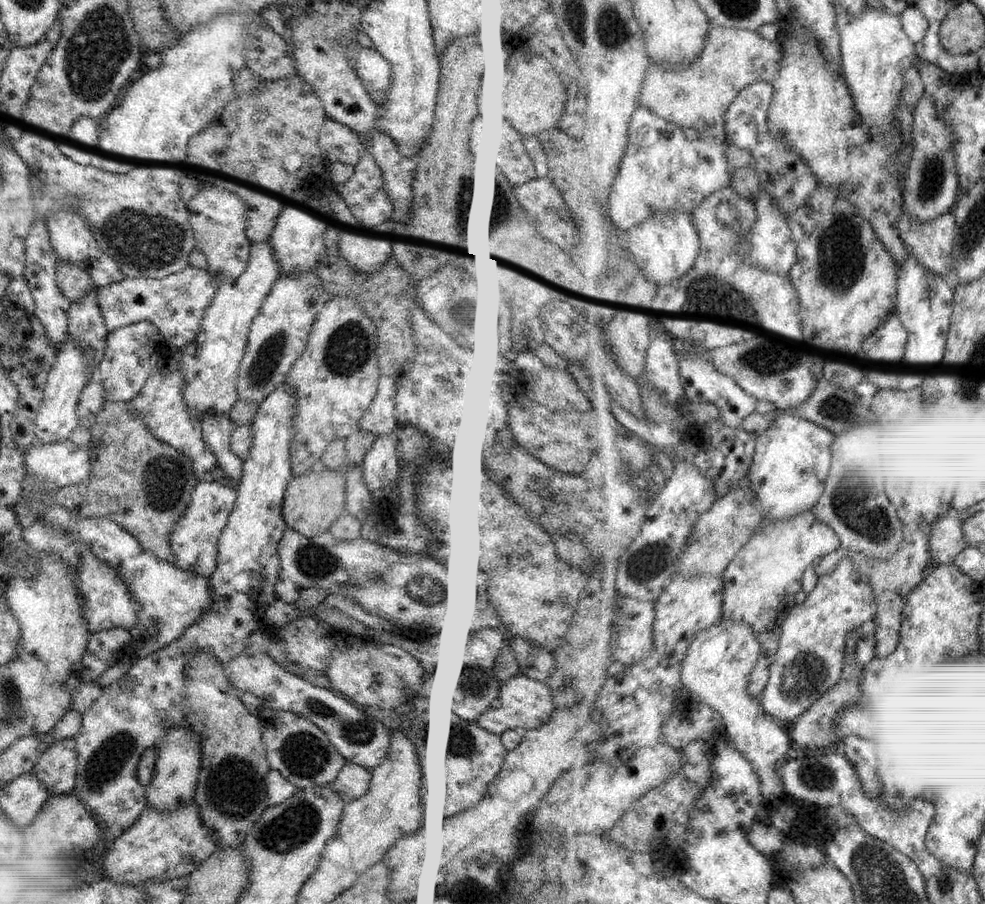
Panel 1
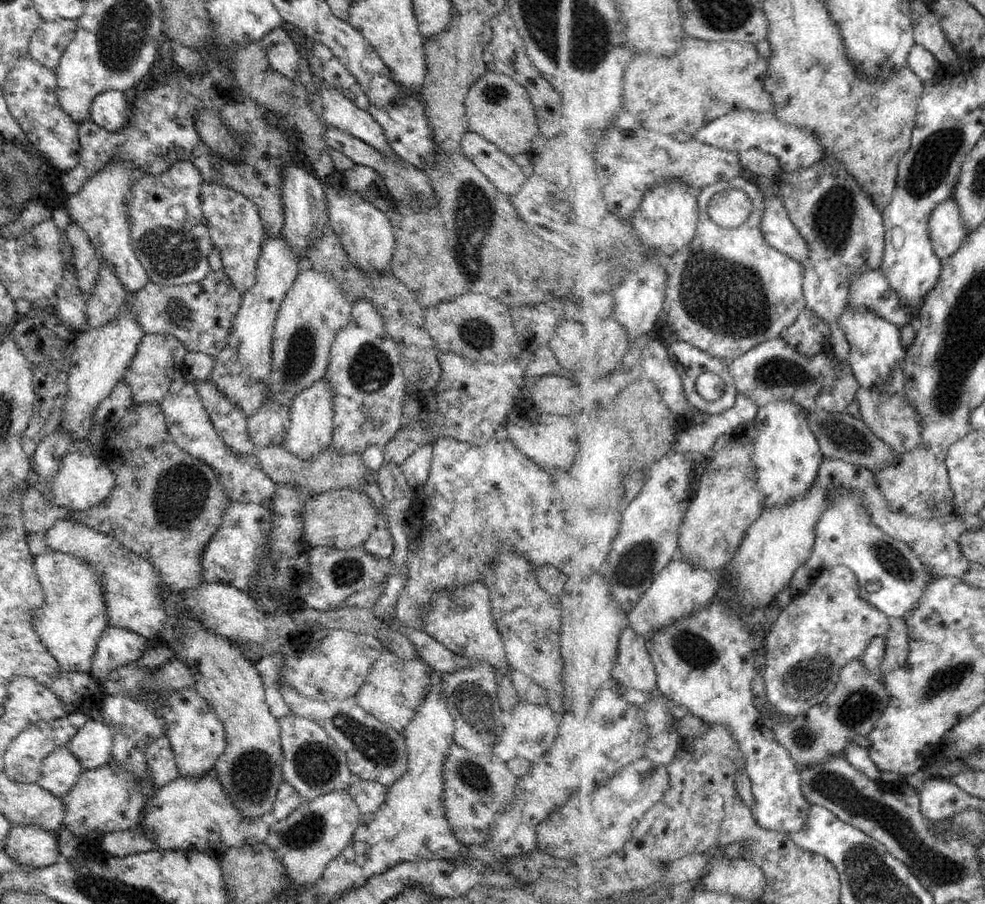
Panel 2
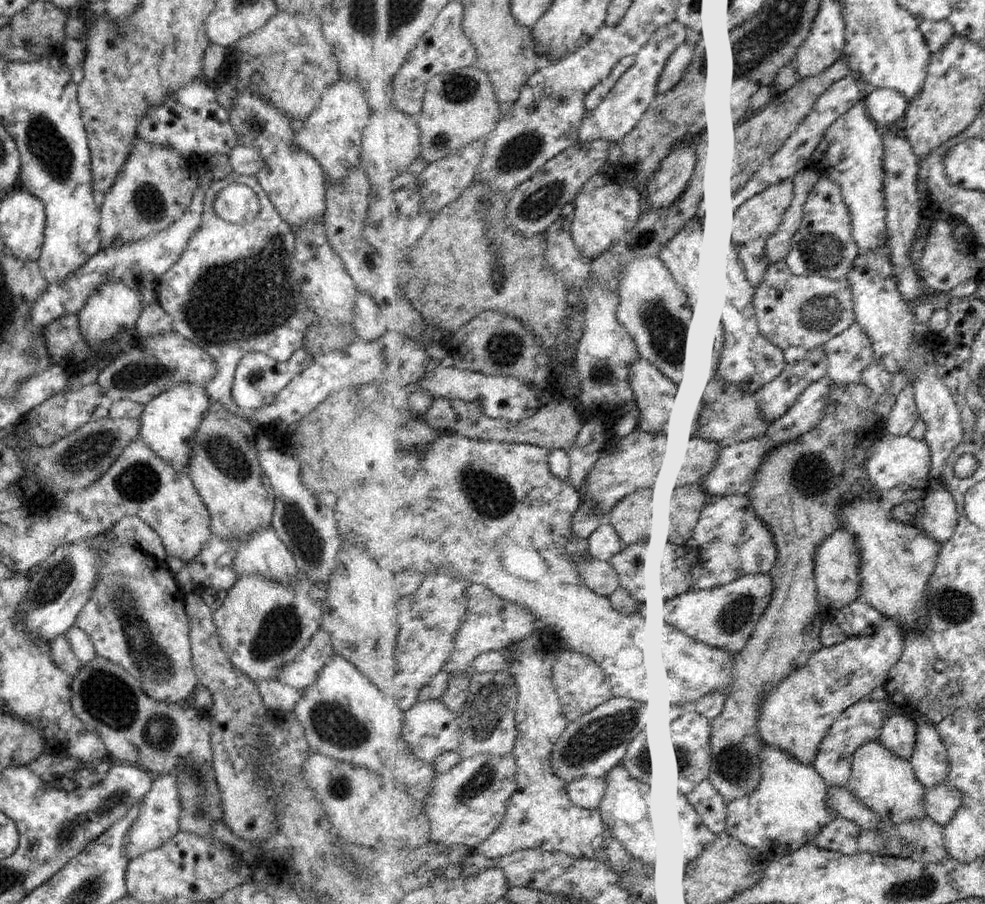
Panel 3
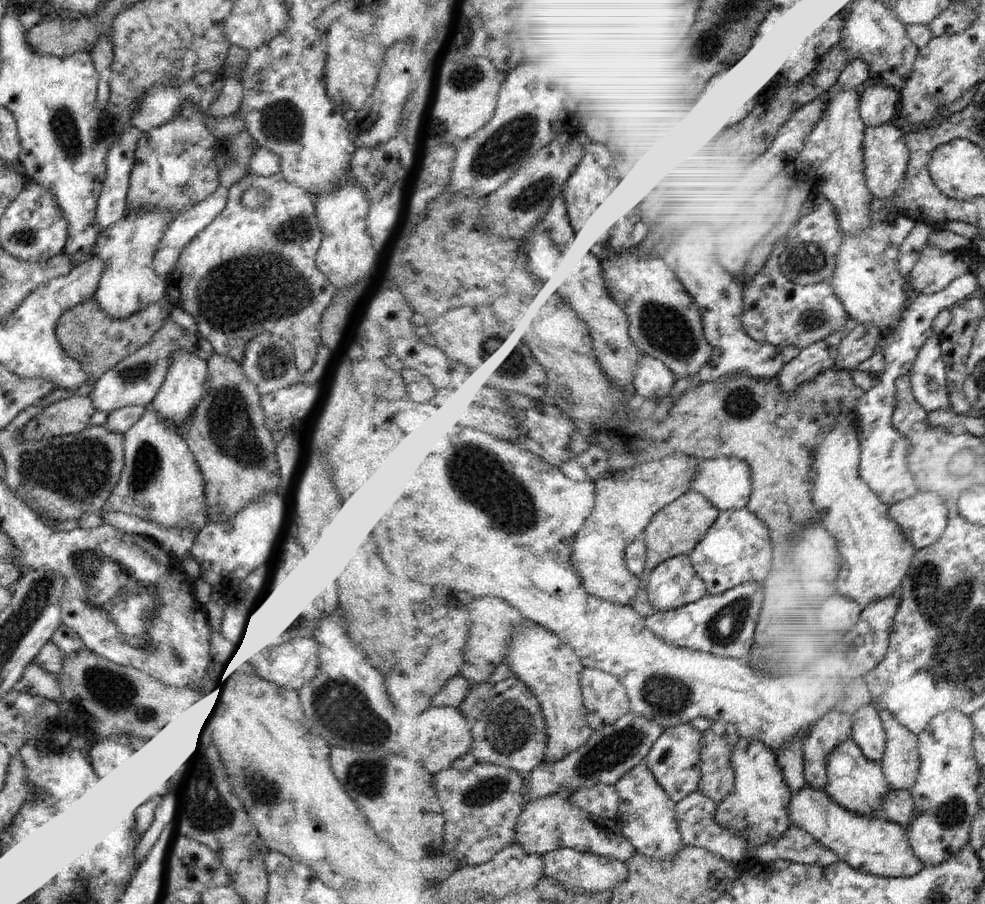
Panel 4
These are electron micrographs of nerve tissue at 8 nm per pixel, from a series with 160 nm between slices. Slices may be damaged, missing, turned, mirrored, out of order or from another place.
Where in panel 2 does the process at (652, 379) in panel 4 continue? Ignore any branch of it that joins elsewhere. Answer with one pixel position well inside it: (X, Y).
(310, 412)

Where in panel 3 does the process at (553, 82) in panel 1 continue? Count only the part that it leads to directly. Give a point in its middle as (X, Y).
(460, 107)

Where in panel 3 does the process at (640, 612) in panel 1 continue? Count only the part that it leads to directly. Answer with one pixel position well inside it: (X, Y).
(304, 669)

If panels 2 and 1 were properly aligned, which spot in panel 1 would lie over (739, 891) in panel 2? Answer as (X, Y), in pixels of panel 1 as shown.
(736, 884)

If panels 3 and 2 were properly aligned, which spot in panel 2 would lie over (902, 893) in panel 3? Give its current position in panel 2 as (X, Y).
(103, 893)

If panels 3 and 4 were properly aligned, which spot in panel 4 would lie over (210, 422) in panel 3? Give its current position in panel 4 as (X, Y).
(224, 412)

